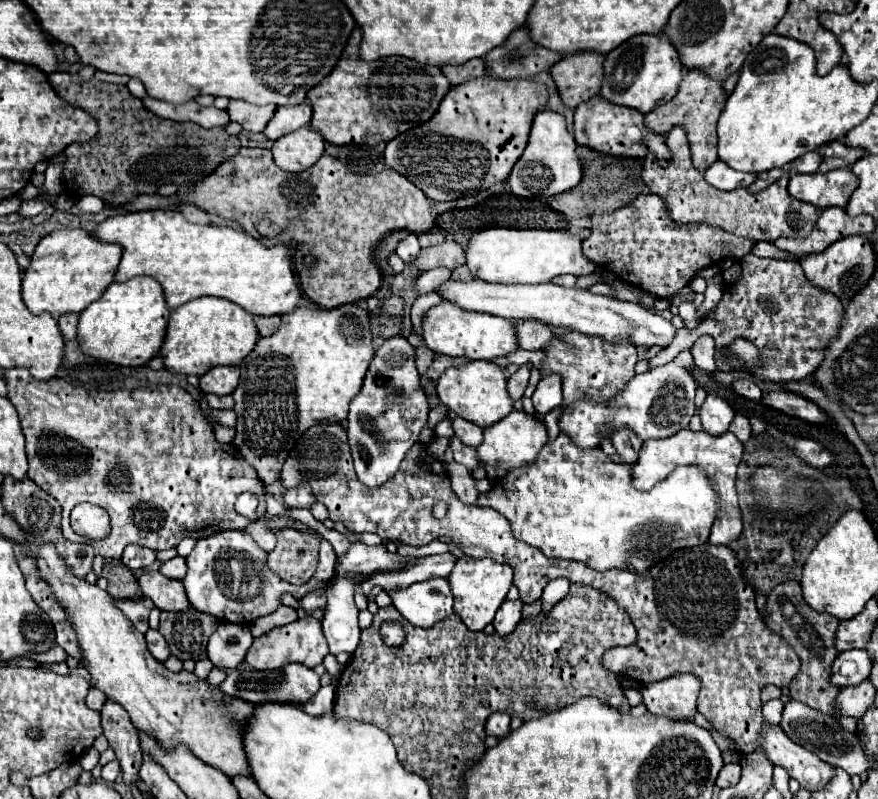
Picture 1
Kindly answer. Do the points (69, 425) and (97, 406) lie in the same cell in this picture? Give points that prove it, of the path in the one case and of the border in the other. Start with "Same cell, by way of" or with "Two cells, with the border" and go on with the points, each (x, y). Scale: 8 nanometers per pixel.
Same cell, by way of (86, 417)

